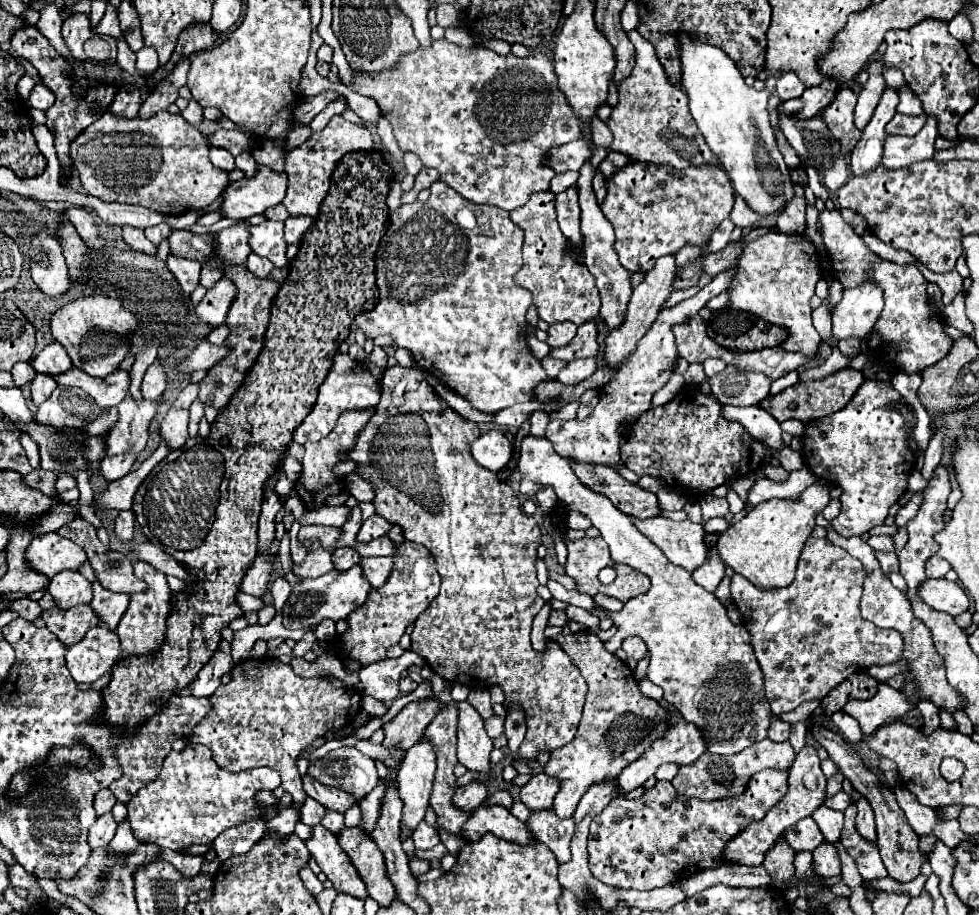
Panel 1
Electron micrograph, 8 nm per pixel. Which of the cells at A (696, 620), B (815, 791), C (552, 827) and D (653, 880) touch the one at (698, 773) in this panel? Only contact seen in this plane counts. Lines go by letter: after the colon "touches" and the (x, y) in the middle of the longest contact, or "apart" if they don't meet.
A: touches (735, 753)
B: touches (793, 761)
C: apart
D: touches (725, 797)

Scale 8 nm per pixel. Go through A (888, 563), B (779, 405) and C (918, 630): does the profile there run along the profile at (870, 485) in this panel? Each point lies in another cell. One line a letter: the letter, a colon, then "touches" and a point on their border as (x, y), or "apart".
A: apart
B: touches (839, 409)
C: touches (843, 535)

